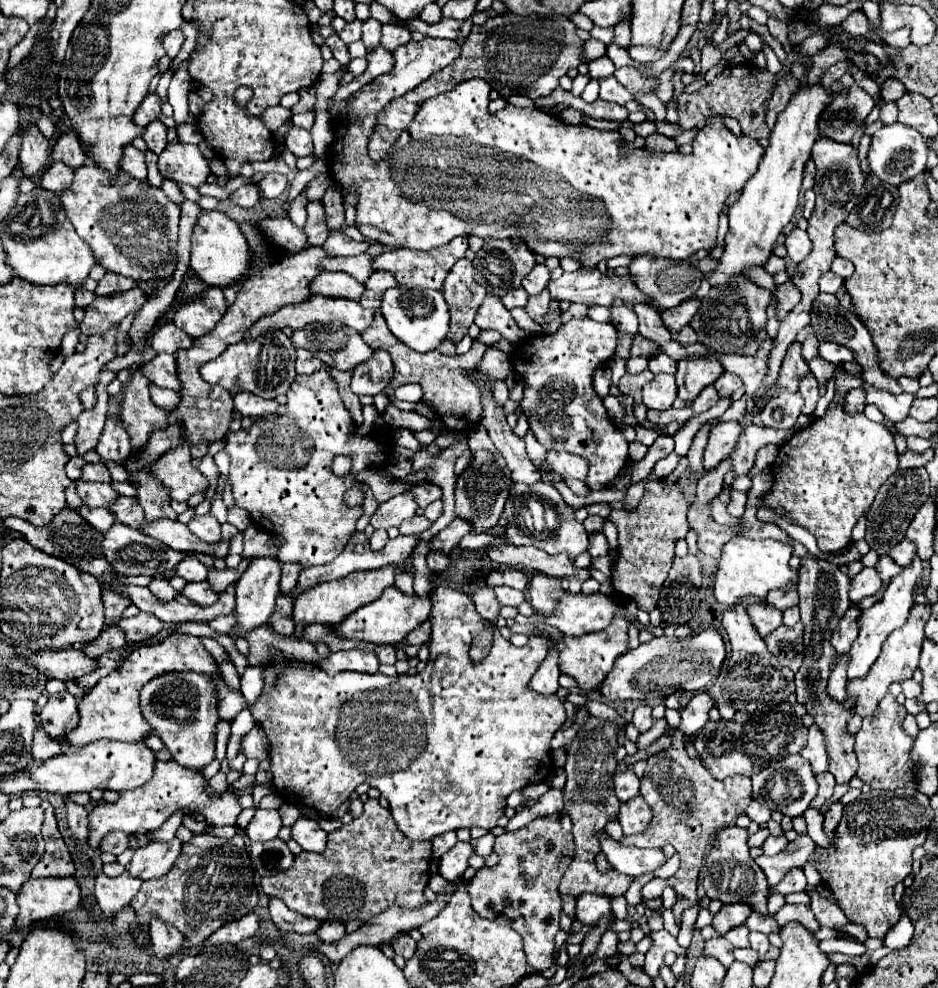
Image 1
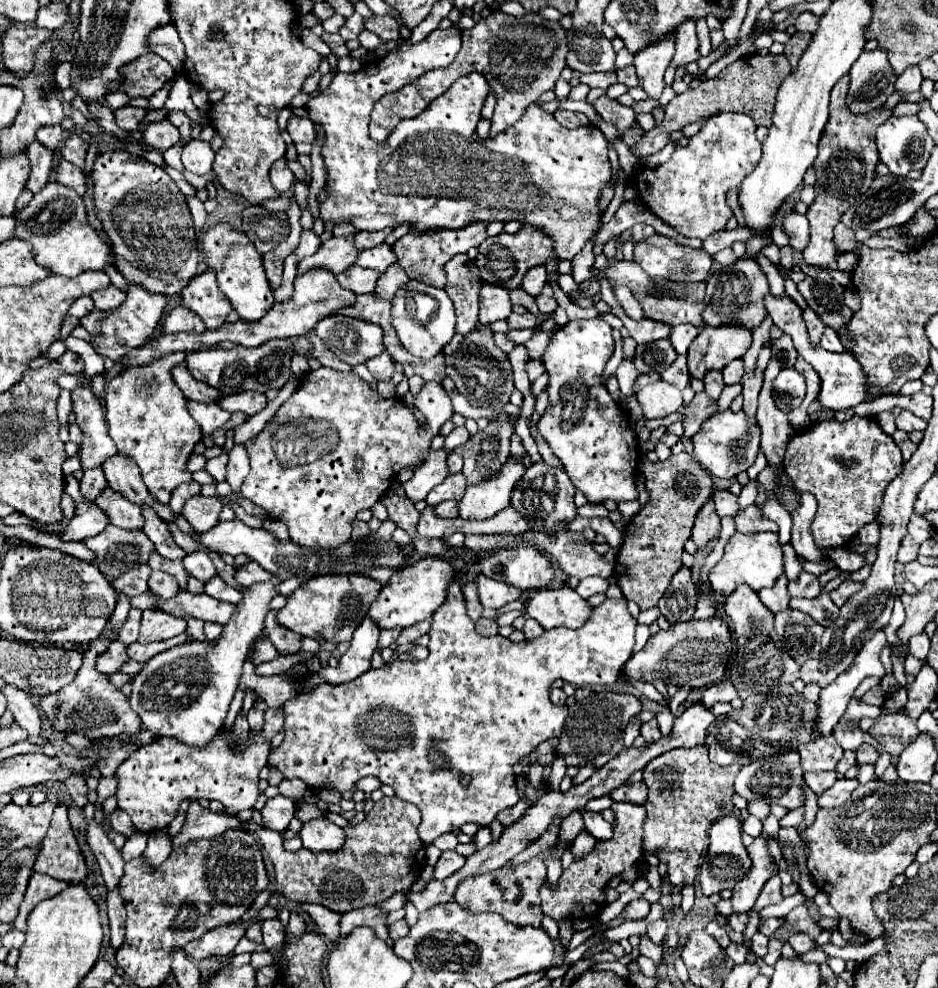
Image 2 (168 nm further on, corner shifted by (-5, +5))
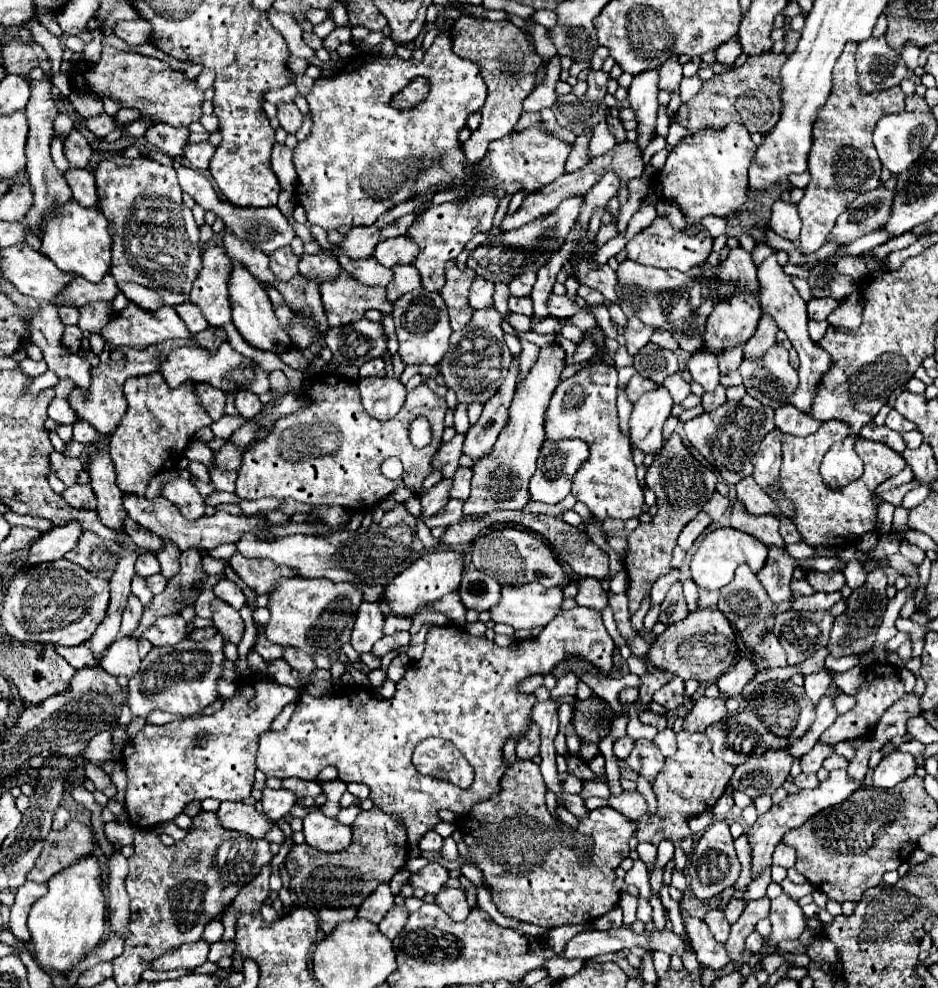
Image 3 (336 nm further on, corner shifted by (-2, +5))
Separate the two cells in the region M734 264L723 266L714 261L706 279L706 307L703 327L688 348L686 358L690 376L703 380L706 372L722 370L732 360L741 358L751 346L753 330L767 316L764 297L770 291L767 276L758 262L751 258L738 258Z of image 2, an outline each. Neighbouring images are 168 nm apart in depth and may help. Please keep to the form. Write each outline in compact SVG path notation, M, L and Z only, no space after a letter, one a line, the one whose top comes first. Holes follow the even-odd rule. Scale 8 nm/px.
M738 258L734 264L723 266L714 261L706 279L706 307L703 311L704 325L721 326L735 324L753 331L767 316L764 297L770 291L767 276L762 272L758 262L751 258Z
M722 324L714 327L703 325L703 327L700 327L699 335L691 343L686 355L690 376L703 380L706 372L722 370L732 360L744 356L751 346L752 334L753 331L735 324Z

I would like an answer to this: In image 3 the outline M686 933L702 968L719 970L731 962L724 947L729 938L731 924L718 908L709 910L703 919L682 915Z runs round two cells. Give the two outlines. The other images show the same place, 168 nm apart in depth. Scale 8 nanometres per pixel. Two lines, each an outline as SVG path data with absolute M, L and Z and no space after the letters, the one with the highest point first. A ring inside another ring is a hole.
M718 908L709 910L704 915L703 922L708 925L709 932L713 934L717 942L725 943L728 940L731 924L729 924L726 915Z
M682 915L686 933L702 968L719 970L731 962L724 943L717 942L703 919Z

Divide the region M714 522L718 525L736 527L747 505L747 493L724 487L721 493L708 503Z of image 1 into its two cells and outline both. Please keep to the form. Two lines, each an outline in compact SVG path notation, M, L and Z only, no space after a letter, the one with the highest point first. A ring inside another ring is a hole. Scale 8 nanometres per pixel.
M724 487L721 493L708 503L710 513L714 522L718 525L736 527L739 524L739 518L730 516L727 510L727 502L731 498L731 488Z
M731 490L730 501L727 502L727 510L730 516L742 517L747 505L747 493Z

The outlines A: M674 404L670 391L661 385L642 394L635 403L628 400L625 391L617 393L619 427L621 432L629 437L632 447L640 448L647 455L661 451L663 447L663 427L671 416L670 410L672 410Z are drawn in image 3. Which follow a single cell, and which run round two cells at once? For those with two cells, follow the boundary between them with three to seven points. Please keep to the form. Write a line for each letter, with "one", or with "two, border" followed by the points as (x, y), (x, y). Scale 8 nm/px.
A: two, border (633, 403), (628, 420), (629, 437)

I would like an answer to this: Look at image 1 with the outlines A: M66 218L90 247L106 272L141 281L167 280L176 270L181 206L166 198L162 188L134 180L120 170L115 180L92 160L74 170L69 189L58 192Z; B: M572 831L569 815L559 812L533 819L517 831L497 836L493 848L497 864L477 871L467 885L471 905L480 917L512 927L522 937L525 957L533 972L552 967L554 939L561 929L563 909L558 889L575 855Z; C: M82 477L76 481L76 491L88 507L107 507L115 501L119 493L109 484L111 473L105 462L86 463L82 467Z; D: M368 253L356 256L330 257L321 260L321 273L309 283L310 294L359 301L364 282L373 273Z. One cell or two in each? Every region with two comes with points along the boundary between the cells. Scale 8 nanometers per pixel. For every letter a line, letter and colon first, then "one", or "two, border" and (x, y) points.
A: one
B: one
C: two, border (81, 479), (98, 480), (108, 483)
D: two, border (321, 270), (343, 271), (363, 284)

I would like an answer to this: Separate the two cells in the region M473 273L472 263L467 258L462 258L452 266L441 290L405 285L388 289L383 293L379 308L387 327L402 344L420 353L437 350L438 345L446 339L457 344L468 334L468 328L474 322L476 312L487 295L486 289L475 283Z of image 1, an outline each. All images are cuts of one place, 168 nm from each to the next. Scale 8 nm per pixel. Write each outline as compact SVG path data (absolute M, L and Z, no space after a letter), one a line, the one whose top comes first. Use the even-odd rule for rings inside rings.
M467 258L459 259L445 277L441 289L450 312L446 339L452 344L457 344L468 334L468 328L487 295L486 289L475 283L473 273L472 263Z
M397 285L383 293L379 311L392 334L402 341L402 344L420 353L435 351L438 345L446 340L450 312L441 290Z

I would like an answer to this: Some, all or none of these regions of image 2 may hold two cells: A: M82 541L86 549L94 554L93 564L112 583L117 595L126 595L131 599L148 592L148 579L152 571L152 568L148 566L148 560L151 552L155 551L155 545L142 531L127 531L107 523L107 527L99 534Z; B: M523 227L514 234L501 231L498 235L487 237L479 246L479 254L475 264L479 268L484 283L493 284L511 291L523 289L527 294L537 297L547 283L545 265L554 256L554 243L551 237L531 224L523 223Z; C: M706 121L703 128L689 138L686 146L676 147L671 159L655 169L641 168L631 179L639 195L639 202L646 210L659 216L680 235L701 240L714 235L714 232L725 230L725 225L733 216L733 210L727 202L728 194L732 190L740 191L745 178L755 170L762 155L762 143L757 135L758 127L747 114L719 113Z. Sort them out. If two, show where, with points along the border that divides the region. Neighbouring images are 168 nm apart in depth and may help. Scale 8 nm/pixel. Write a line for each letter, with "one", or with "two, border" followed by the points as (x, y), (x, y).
A: two, border (147, 563), (139, 563), (111, 582)
B: two, border (543, 265), (531, 267), (522, 276), (520, 286)
C: one

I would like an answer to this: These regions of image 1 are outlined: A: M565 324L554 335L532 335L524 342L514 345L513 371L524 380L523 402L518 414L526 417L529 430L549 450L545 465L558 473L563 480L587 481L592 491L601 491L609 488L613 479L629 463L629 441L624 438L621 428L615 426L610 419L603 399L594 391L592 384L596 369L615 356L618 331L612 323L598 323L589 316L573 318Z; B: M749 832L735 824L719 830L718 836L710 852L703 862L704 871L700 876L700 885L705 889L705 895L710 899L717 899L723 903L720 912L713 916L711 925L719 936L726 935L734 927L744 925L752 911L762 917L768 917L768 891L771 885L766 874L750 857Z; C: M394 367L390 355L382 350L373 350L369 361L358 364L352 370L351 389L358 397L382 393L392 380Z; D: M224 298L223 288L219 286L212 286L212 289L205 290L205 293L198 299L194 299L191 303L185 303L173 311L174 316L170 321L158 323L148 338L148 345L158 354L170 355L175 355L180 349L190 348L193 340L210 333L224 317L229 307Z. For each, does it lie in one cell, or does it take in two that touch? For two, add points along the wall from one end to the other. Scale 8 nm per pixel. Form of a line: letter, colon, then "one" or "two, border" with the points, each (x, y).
A: two, border (549, 450), (567, 451), (580, 456), (587, 463), (586, 480)
B: two, border (723, 905), (742, 901), (752, 910)
C: one
D: two, border (170, 321), (182, 329), (193, 339)

